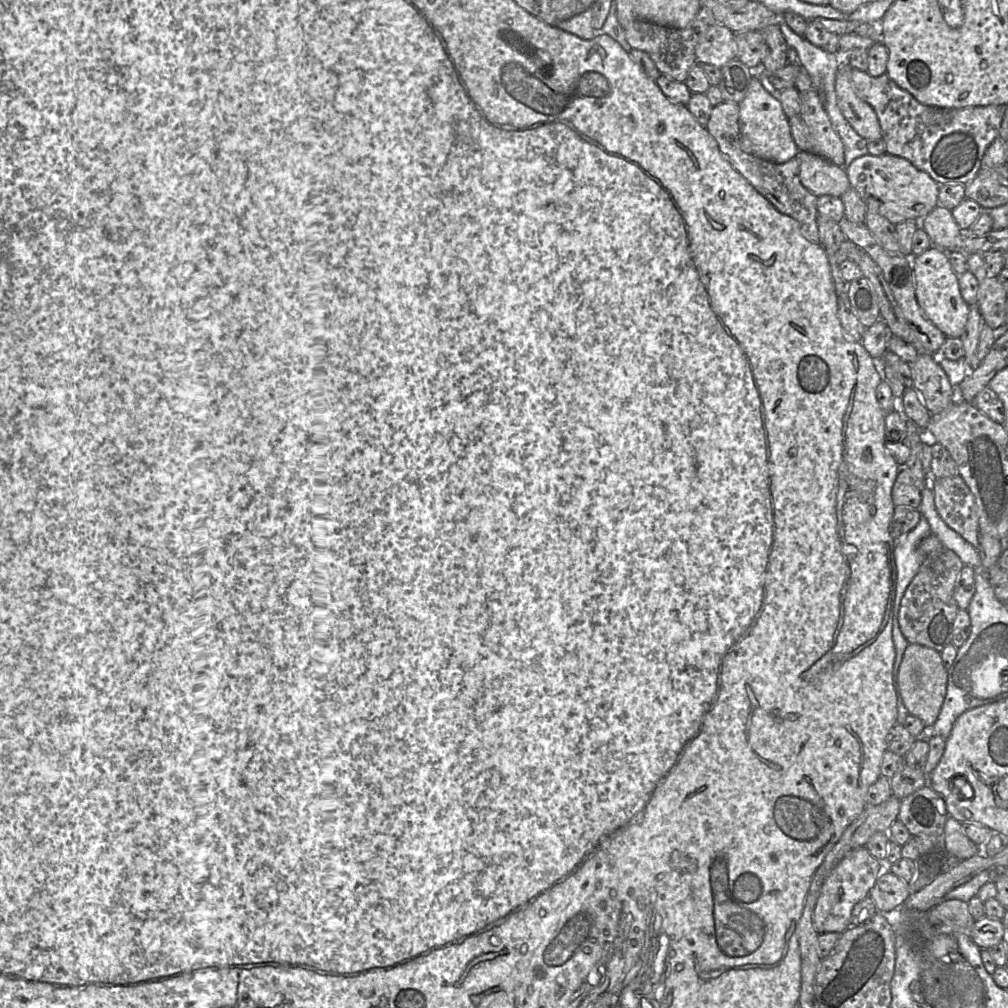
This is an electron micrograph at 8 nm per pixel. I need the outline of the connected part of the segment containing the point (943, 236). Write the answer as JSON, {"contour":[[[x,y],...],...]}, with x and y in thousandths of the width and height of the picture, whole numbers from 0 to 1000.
{"contour":[[[931,203],[913,218],[913,224],[920,230],[926,244],[937,249],[947,248],[954,228],[948,221],[944,209]]]}

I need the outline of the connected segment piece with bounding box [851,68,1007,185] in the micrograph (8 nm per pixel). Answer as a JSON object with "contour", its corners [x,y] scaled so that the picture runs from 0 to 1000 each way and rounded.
{"contour":[[[846,67],[844,78],[850,94],[864,104],[870,113],[880,152],[902,159],[910,168],[921,172],[933,184],[959,183],[965,179],[973,167],[973,160],[979,147],[992,136],[992,126],[999,104],[937,108],[914,103],[901,90],[893,87],[880,72],[866,76],[861,71]]]}

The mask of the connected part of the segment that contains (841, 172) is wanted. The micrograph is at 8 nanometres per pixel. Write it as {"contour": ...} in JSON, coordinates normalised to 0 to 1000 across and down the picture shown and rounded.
{"contour":[[[793,150],[790,157],[794,163],[794,180],[809,194],[834,195],[844,187],[840,168],[835,165],[804,150]]]}

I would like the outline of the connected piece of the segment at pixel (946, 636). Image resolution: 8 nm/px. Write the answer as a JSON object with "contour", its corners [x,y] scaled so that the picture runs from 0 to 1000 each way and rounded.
{"contour":[[[938,543],[928,546],[918,553],[912,566],[896,590],[891,608],[891,617],[894,627],[902,638],[923,642],[932,648],[943,638],[944,620],[951,605],[946,594],[946,581],[955,562],[956,560],[949,550]]]}

